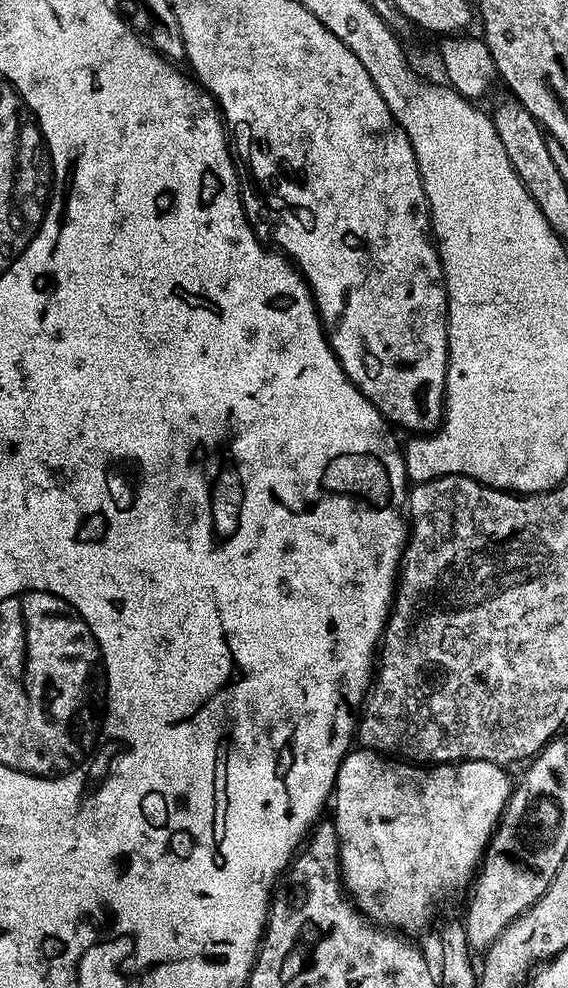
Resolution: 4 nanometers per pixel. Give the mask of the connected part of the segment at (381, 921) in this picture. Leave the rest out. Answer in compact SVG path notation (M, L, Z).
M357 747L355 750L349 751L348 755L344 757L344 761L340 763L340 769L336 775L334 789L336 817L334 817L334 823L336 825L336 836L340 840L338 853L340 878L343 887L350 893L352 903L373 924L381 925L389 930L399 930L404 934L422 931L431 922L432 915L436 912L436 903L443 896L452 896L455 892L460 891L463 893L471 885L474 873L479 869L480 861L484 858L484 851L488 849L488 844L492 841L492 831L496 829L496 823L500 821L500 815L504 813L504 807L514 787L513 777L508 777L508 772L507 767L494 762L482 762L481 760L457 760L450 764L421 766L416 762L389 758L387 755L372 751L371 748Z

